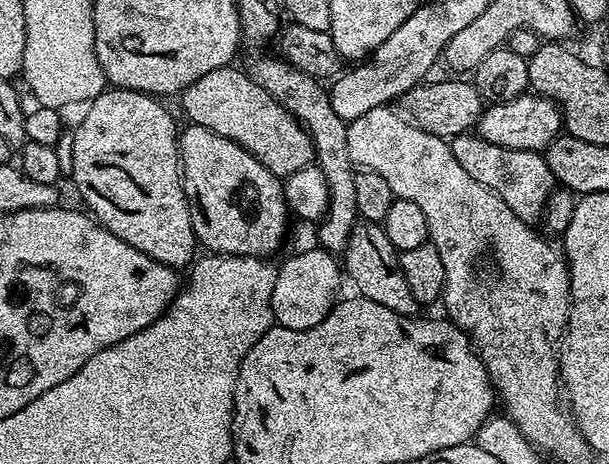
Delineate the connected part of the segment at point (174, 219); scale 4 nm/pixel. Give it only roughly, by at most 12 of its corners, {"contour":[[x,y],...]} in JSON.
{"contour":[[106,90],[72,129],[94,220],[174,270],[199,252],[179,127]]}

